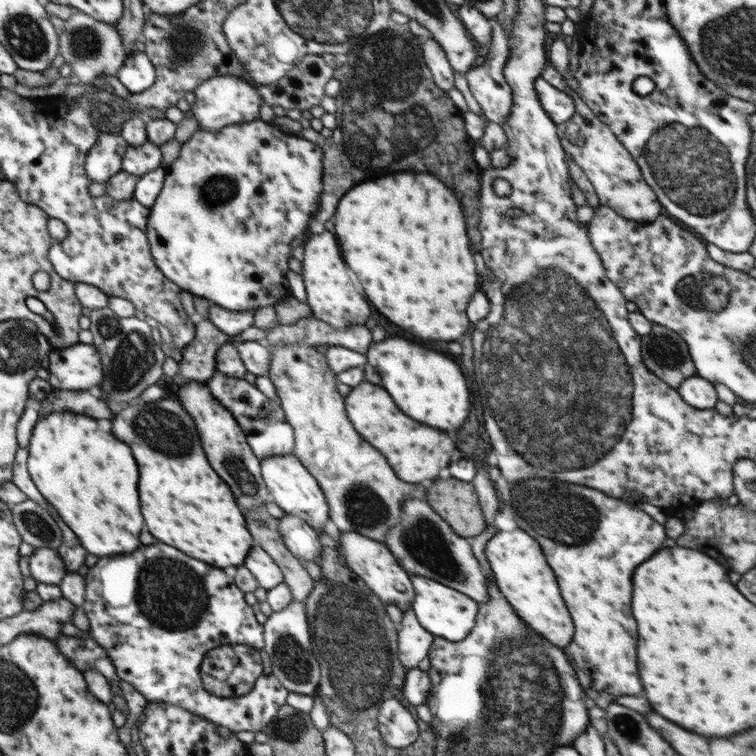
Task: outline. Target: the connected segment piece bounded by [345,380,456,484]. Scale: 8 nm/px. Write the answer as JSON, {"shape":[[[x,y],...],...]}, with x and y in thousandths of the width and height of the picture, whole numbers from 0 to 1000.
{"shape":[[[481,503],[458,524],[456,537],[474,574],[479,574],[492,590],[497,590],[497,595],[511,603],[513,614],[521,619],[529,635],[542,640],[571,635],[579,632],[579,624],[595,614],[595,606],[603,595],[603,585],[598,582],[598,577],[532,548],[508,513]]]}

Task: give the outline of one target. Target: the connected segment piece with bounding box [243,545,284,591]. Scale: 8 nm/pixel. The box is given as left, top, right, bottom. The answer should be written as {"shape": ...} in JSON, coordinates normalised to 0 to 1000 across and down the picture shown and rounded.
{"shape":[[[343,721],[336,722],[321,746],[352,782],[369,775],[376,767],[374,757],[365,742]]]}

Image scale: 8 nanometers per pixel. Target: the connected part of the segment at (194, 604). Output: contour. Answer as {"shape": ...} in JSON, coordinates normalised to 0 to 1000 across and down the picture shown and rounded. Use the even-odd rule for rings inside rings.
{"shape":[[[206,717],[206,720],[201,720],[201,722],[188,722],[188,725],[177,728],[175,733],[167,733],[167,735],[140,735],[140,738],[135,738],[135,741],[128,743],[124,750],[118,751],[118,755],[112,761],[112,771],[112,796],[106,804],[111,807],[111,811],[118,820],[119,840],[130,852],[132,852],[132,857],[138,857],[138,862],[146,868],[146,873],[148,873],[148,878],[151,878],[151,884],[157,897],[171,902],[196,929],[221,929],[233,934],[239,934],[246,939],[254,940],[257,944],[269,947],[267,950],[272,950],[272,952],[278,952],[286,959],[302,963],[302,966],[307,968],[331,967],[335,970],[348,967],[351,962],[365,950],[364,947],[368,938],[380,931],[382,913],[376,910],[369,901],[369,897],[365,897],[364,892],[360,890],[358,872],[351,868],[348,827],[340,823],[333,804],[325,798],[325,784],[312,776],[311,767],[299,761],[296,754],[288,754],[288,751],[275,749],[275,746],[270,746],[270,743],[262,743],[262,741],[246,735],[243,730],[238,730],[238,728],[228,725],[228,722],[220,722],[220,720],[214,720],[214,717]],[[299,852],[321,852],[332,854],[332,857],[336,857],[348,868],[348,890],[339,898],[333,913],[323,921],[304,923],[283,921],[269,909],[263,886],[266,885],[266,878],[270,873],[270,865],[272,865],[275,860],[282,860],[283,857],[288,857],[288,854],[296,854]]]}

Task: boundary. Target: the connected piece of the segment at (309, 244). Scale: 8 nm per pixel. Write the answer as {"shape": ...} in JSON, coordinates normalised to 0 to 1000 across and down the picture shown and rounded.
{"shape":[[[435,306],[425,310],[415,308],[409,312],[401,327],[399,365],[406,389],[403,399],[413,409],[414,419],[433,426],[447,437],[455,437],[466,430],[481,430],[487,418],[492,415],[492,407],[484,399],[484,394],[474,386],[466,370],[466,362],[460,360],[460,352],[455,349],[444,312]]]}

